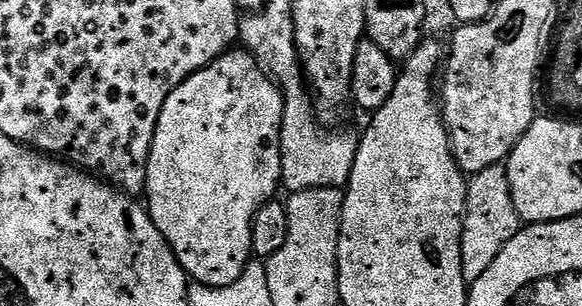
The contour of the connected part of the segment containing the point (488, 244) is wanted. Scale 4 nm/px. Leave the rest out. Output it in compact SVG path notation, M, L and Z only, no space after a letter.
M506 165L490 166L485 172L470 175L467 183L467 207L461 232L461 272L468 284L475 282L501 256L501 248L521 229L521 219L513 204Z

